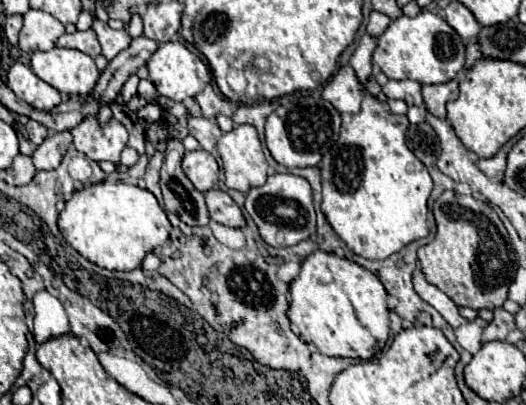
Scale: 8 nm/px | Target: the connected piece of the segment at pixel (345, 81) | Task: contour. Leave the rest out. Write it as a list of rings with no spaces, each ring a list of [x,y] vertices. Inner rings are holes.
[[[342,66],[322,90],[322,98],[328,100],[338,112],[352,112],[360,110],[360,102],[364,98],[364,88],[358,82],[352,66]]]

